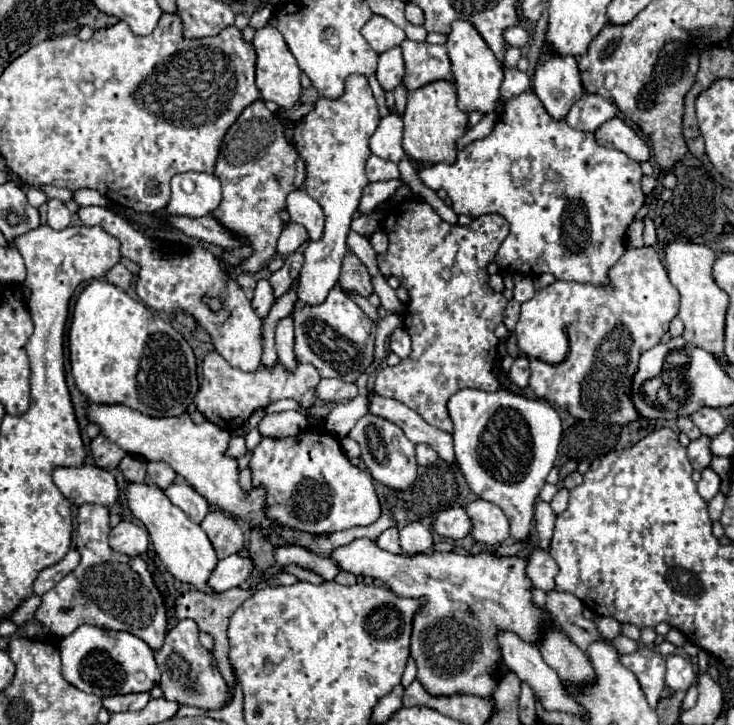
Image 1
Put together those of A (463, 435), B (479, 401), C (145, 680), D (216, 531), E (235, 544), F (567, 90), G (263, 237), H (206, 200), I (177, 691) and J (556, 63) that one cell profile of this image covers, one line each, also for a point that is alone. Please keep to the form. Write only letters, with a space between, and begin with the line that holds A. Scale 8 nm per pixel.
A B
C
D E
F J
G
H
I

